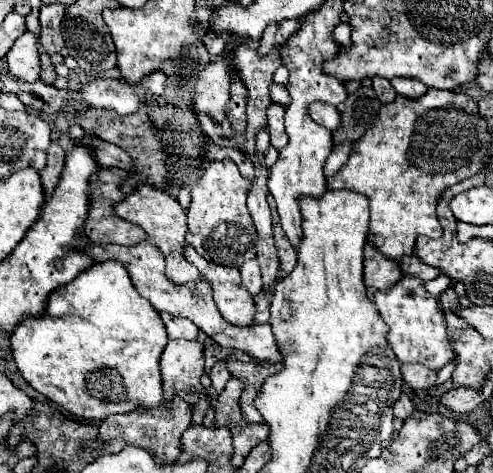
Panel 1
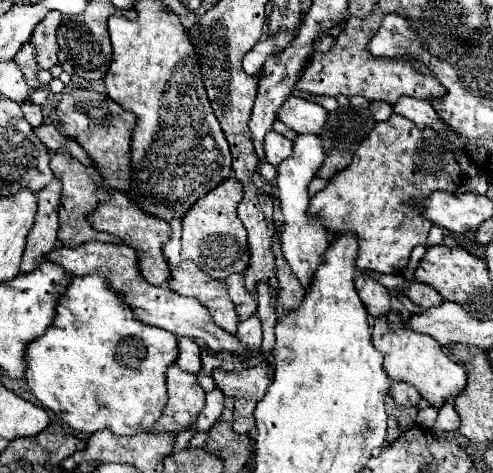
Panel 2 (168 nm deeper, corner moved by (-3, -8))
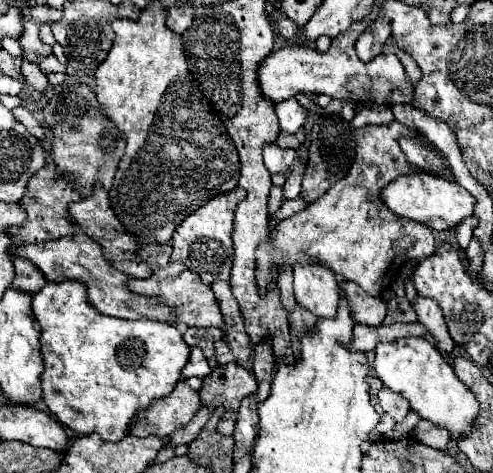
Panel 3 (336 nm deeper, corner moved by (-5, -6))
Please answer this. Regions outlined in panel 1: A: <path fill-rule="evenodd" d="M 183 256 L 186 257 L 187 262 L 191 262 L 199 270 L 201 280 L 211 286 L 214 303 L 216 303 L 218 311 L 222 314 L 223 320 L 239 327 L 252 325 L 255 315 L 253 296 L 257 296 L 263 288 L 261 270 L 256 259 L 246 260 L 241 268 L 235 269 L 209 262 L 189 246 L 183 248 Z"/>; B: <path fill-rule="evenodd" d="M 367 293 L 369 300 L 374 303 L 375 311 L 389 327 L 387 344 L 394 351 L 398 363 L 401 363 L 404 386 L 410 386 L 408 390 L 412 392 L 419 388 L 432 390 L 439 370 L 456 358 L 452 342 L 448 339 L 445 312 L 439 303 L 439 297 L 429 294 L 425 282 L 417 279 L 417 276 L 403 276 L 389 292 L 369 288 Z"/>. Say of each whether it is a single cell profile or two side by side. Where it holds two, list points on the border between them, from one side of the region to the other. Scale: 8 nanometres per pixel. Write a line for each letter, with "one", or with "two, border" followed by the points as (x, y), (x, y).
A: two, border (239, 269), (238, 278), (240, 283), (252, 297)
B: two, border (401, 365), (419, 363), (437, 372)

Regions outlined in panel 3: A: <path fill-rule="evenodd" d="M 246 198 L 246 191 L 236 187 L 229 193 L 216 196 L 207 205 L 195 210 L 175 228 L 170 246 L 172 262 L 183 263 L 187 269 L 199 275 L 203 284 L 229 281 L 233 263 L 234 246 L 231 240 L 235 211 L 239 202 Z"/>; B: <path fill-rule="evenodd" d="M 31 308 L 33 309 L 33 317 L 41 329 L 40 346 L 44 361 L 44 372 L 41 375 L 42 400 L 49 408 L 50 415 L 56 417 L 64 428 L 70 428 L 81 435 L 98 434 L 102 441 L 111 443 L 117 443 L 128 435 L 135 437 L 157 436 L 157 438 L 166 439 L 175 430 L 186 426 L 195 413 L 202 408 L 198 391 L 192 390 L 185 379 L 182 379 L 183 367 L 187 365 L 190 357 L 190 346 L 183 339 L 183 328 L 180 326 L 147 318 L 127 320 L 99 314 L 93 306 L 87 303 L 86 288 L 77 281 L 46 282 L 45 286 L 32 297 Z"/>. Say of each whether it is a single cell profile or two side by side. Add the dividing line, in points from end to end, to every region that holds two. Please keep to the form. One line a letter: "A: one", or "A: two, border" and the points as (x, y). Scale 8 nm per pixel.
A: one
B: two, border (181, 378), (165, 397), (155, 399), (132, 418), (128, 428), (129, 434)

